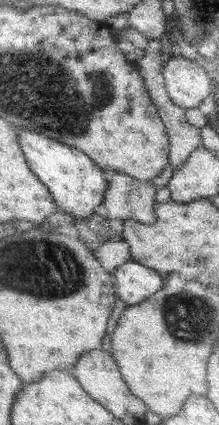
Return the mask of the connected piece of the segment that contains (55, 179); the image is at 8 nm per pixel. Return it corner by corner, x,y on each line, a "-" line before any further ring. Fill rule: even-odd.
19,128
19,132
23,134
23,150
27,150
27,158
31,158
30,165
34,168
35,174
39,179
52,190
55,200
60,206
60,210
69,213
76,220
79,218
89,218
94,216
95,210
99,206
103,206
107,198
107,193
110,192
109,174
102,167
95,162
91,155
88,155
84,150
75,146
68,145
67,143
43,136
43,134
35,134
33,130
27,128

